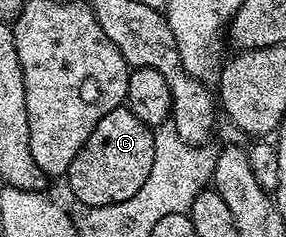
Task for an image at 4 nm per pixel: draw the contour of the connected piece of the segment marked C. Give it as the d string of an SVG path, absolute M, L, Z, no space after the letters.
M128 107L113 109L96 123L92 135L88 135L88 143L80 147L64 177L70 180L70 189L79 206L95 209L119 205L132 199L132 195L144 187L144 179L148 179L148 171L152 171L153 158L154 133L151 126L140 123Z

